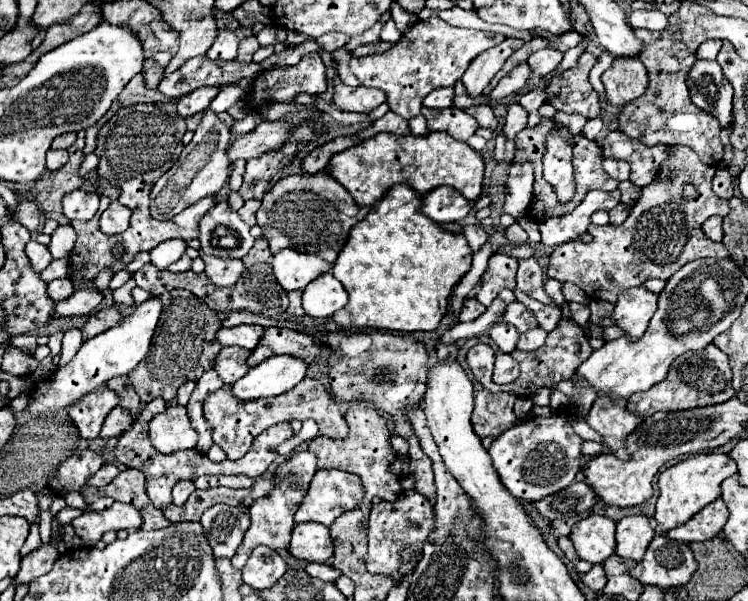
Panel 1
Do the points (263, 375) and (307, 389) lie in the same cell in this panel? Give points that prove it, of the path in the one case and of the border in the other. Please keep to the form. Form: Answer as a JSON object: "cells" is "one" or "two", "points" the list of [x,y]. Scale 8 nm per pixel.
{"cells":"two","points":[[230,386],[231,393],[238,400],[248,401],[279,396],[295,388],[296,384],[305,380],[306,377]]}

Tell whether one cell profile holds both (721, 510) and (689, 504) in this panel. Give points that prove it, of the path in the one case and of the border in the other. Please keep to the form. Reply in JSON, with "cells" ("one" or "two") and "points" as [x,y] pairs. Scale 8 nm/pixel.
{"cells":"two","points":[[665,535],[671,529],[685,524],[692,516],[695,516],[702,510],[704,506],[720,497]]}

